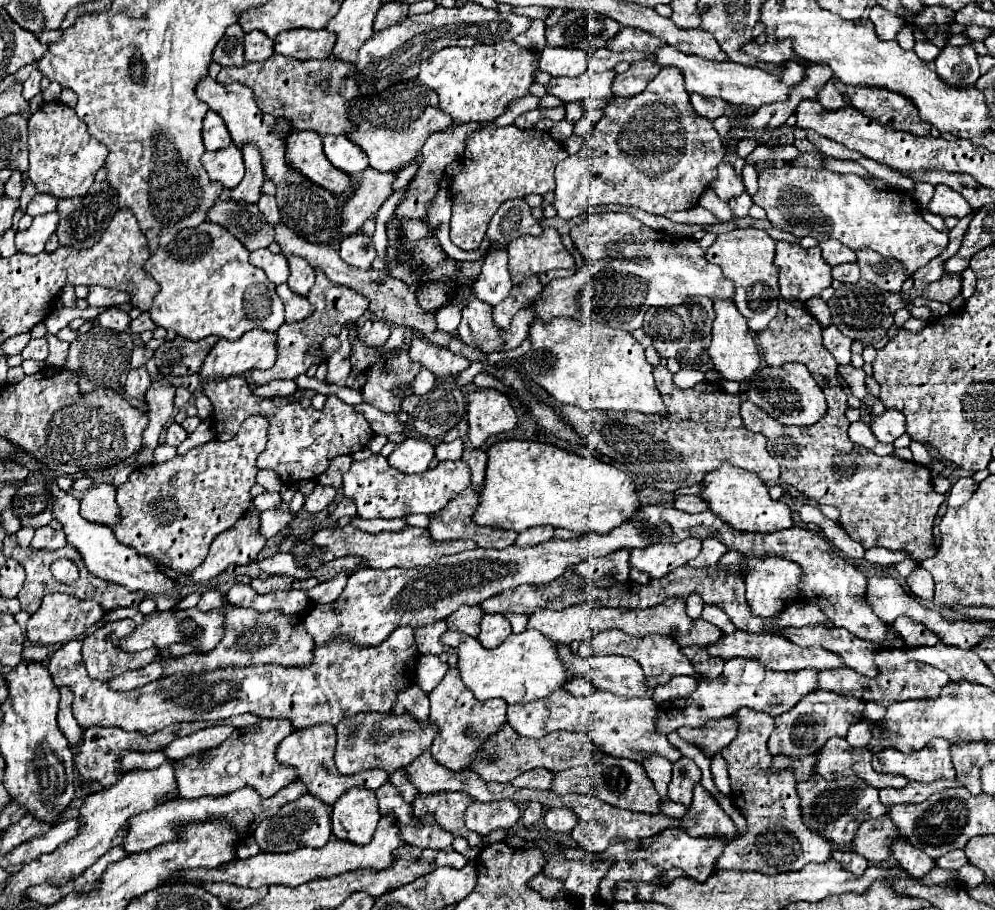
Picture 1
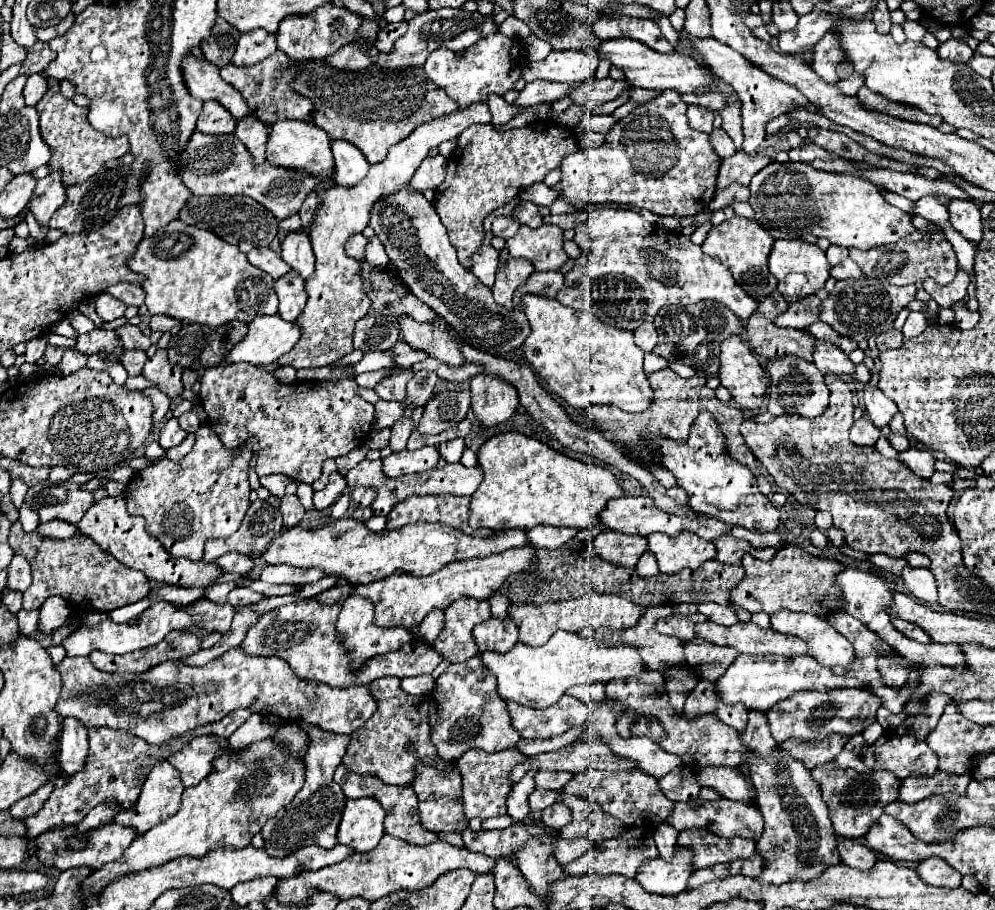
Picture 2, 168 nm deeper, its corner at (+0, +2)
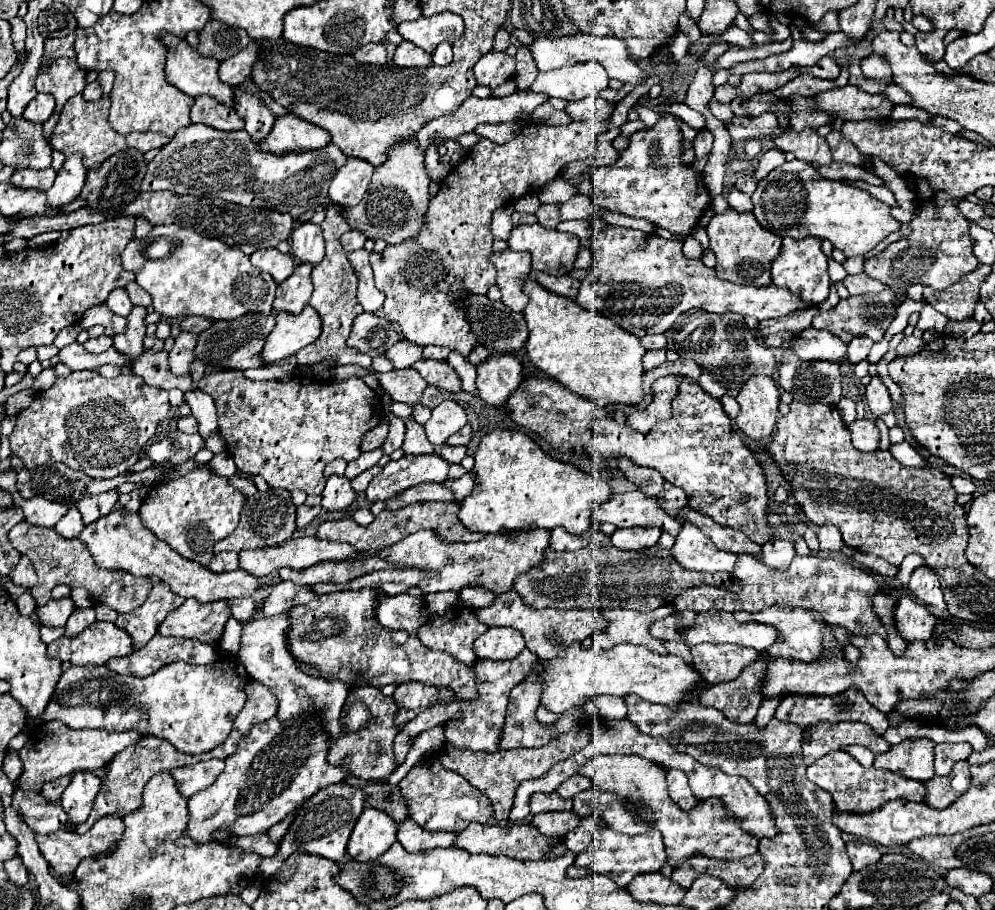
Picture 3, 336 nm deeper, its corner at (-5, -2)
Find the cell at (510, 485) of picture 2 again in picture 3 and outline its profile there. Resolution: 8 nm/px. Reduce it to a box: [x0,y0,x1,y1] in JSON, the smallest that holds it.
[459,429,613,535]

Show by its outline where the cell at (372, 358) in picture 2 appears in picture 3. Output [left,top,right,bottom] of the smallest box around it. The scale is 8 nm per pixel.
[387,339,423,369]

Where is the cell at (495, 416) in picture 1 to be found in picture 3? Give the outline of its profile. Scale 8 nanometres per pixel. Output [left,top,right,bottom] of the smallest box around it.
[477,353,521,407]

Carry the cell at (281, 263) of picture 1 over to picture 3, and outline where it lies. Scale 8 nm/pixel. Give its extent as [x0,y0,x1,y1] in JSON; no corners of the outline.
[251,249,295,283]

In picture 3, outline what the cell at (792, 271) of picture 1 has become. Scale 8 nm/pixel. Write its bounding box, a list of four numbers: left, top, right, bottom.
[771,237,831,305]

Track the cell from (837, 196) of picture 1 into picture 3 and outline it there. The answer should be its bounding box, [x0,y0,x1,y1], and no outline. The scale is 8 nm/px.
[751,167,901,257]

